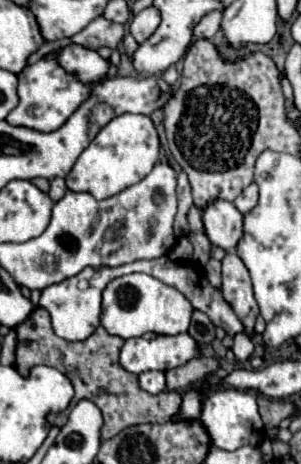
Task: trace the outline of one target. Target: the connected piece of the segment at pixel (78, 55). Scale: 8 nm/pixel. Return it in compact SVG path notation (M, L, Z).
M65 46L59 54L59 64L67 72L75 72L83 82L101 82L107 74L109 62L103 60L95 50L87 50L83 46Z

